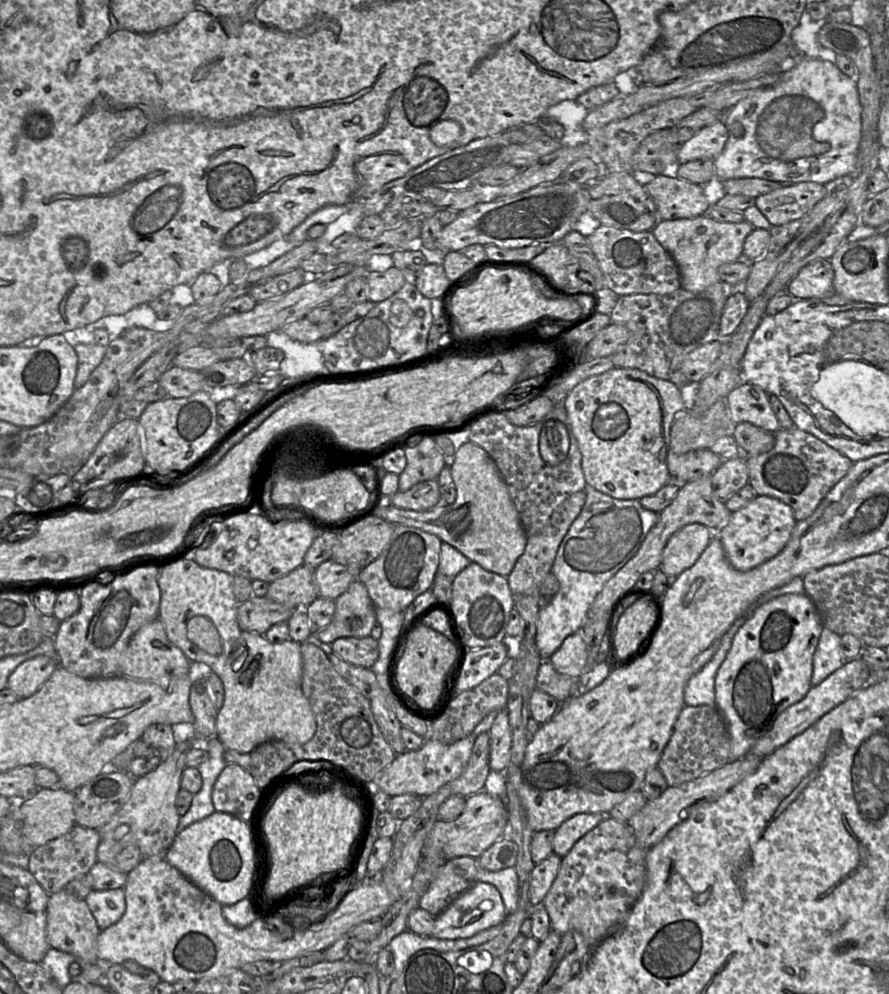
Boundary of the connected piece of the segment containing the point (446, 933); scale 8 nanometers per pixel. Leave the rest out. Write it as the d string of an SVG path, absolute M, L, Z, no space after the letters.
M477 881L435 917L431 937L450 940L469 938L483 930L501 925L506 917L507 912L497 888L492 884Z

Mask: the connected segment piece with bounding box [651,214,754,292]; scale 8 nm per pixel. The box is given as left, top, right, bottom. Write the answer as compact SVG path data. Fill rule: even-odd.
M705 214L695 218L659 220L651 231L656 240L675 260L680 272L681 287L690 292L701 292L720 281L718 268L721 265L737 261L749 263L743 256L743 248L747 236L753 230L754 227L747 221L741 223L719 222Z

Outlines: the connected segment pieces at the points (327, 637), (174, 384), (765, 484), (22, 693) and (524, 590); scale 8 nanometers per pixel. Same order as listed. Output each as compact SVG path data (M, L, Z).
M355 579L347 590L335 599L335 612L331 623L312 634L316 634L324 643L332 644L341 637L370 636L375 623L376 607L365 585Z
M170 366L158 379L168 397L183 398L205 389L201 371Z
M796 427L775 433L773 448L757 456L747 456L748 483L757 495L770 496L788 504L796 521L810 517L830 489L852 467L853 462L814 435Z
M36 656L21 663L10 674L6 687L20 699L31 697L51 677L57 666L57 659Z
M585 490L571 494L554 510L541 533L528 536L523 554L518 558L513 570L507 576L508 584L513 596L530 595L540 599L542 596L541 586L547 575L551 573L560 543L573 521L580 514L585 504L586 497L587 494Z

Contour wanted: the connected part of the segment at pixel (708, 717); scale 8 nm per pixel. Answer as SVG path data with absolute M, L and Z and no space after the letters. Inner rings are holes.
M685 705L680 712L669 742L657 767L668 786L678 786L730 762L731 739L727 723L716 705Z

